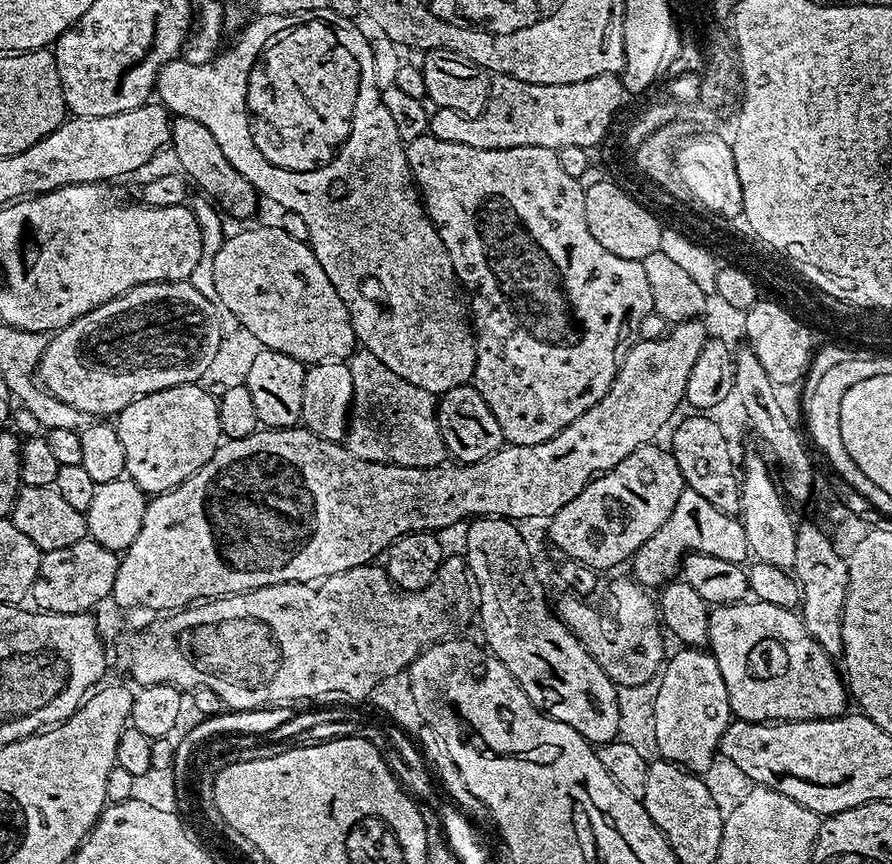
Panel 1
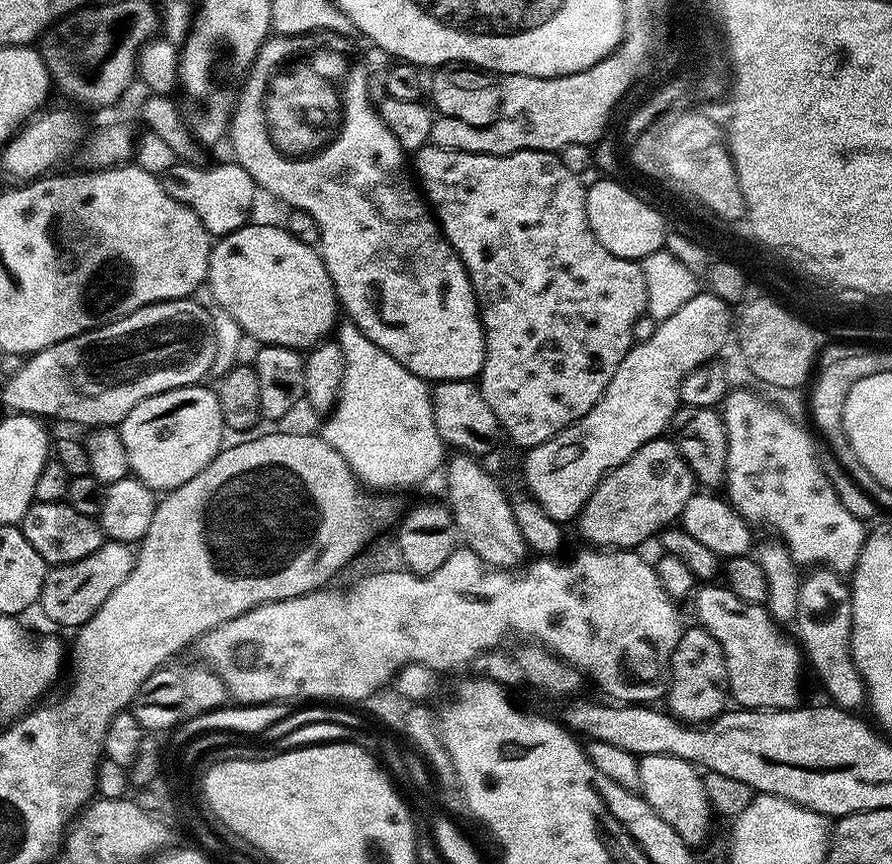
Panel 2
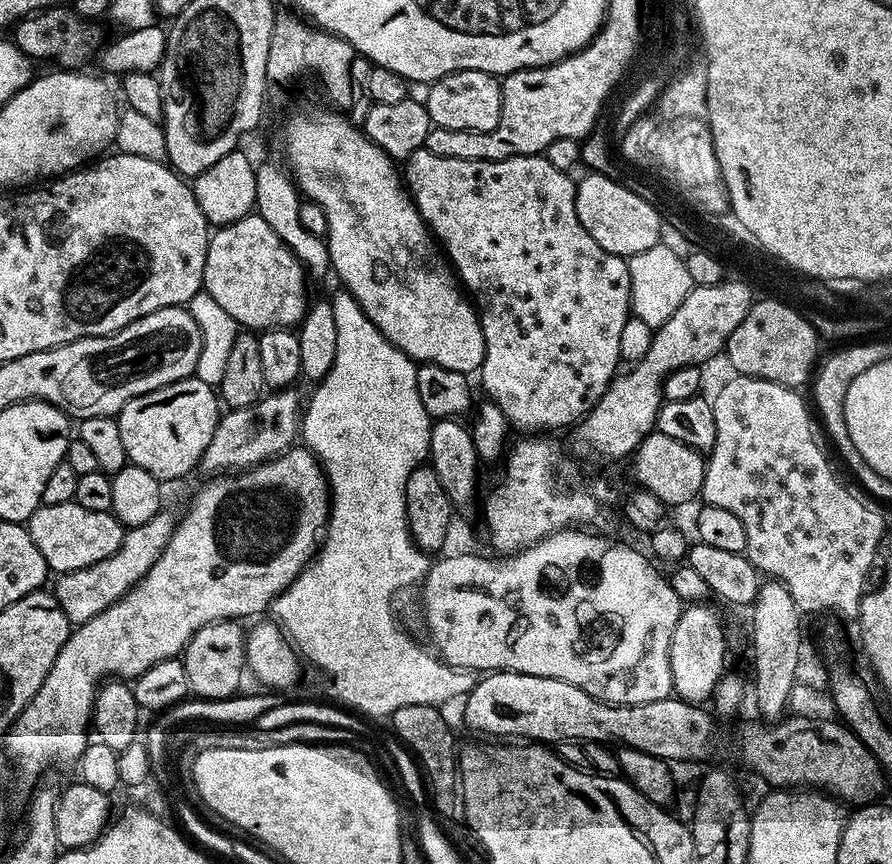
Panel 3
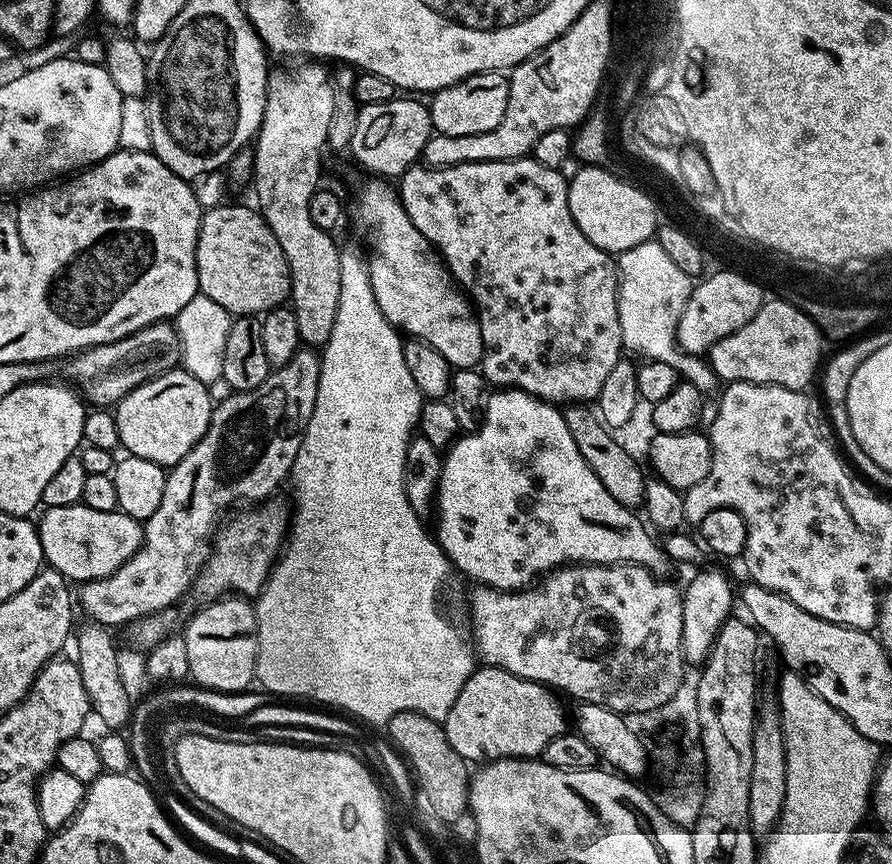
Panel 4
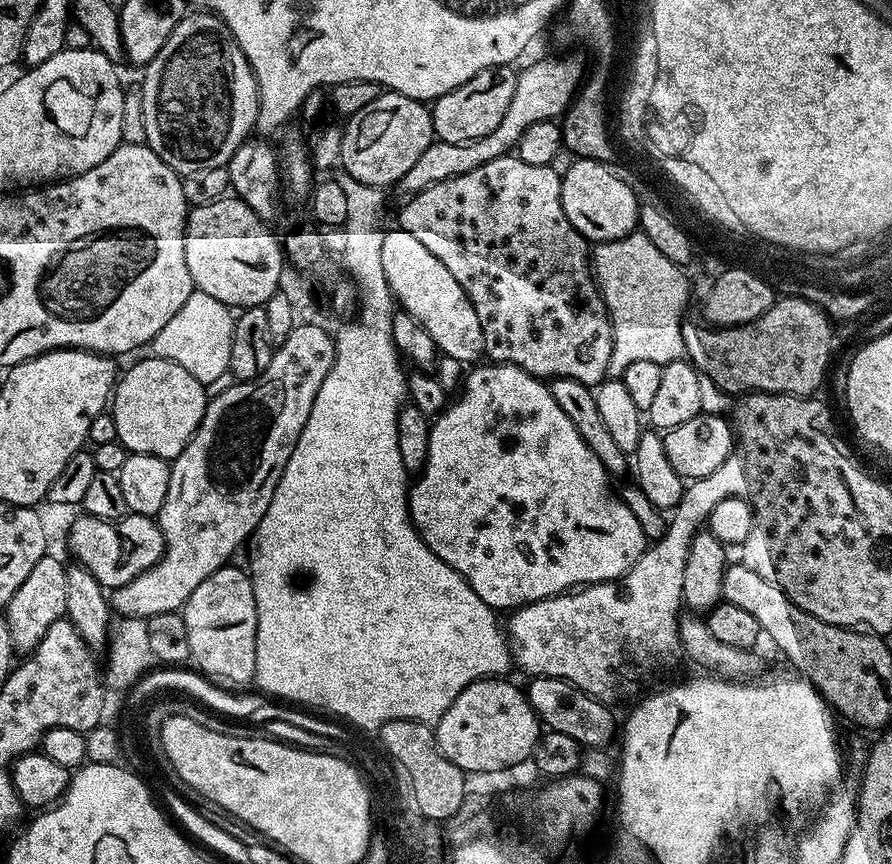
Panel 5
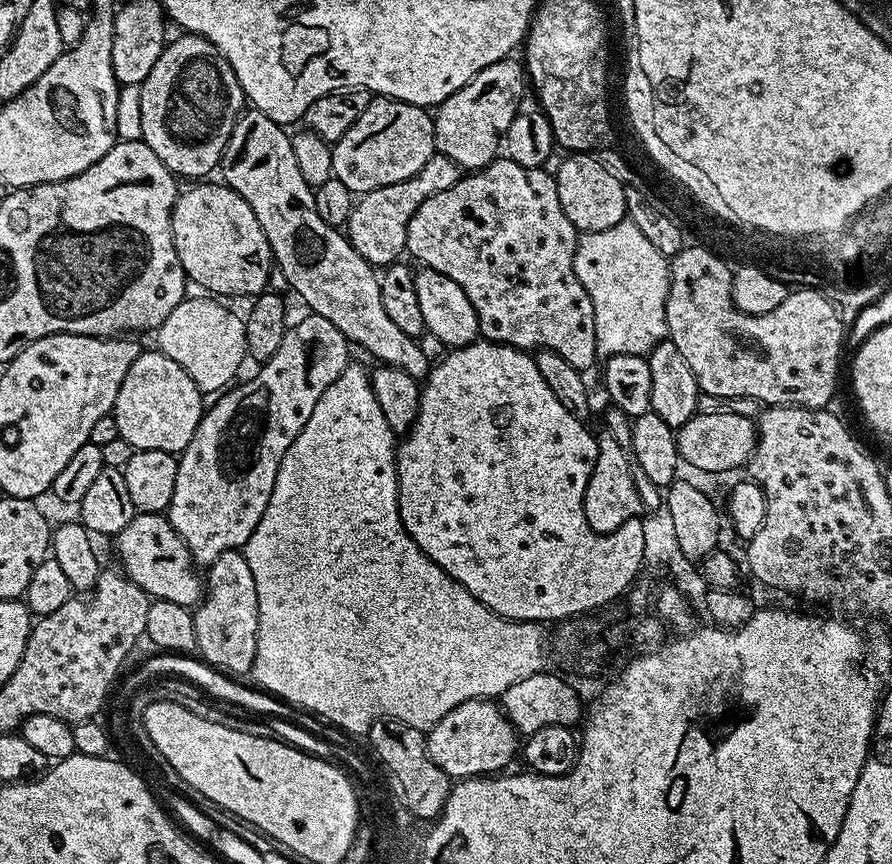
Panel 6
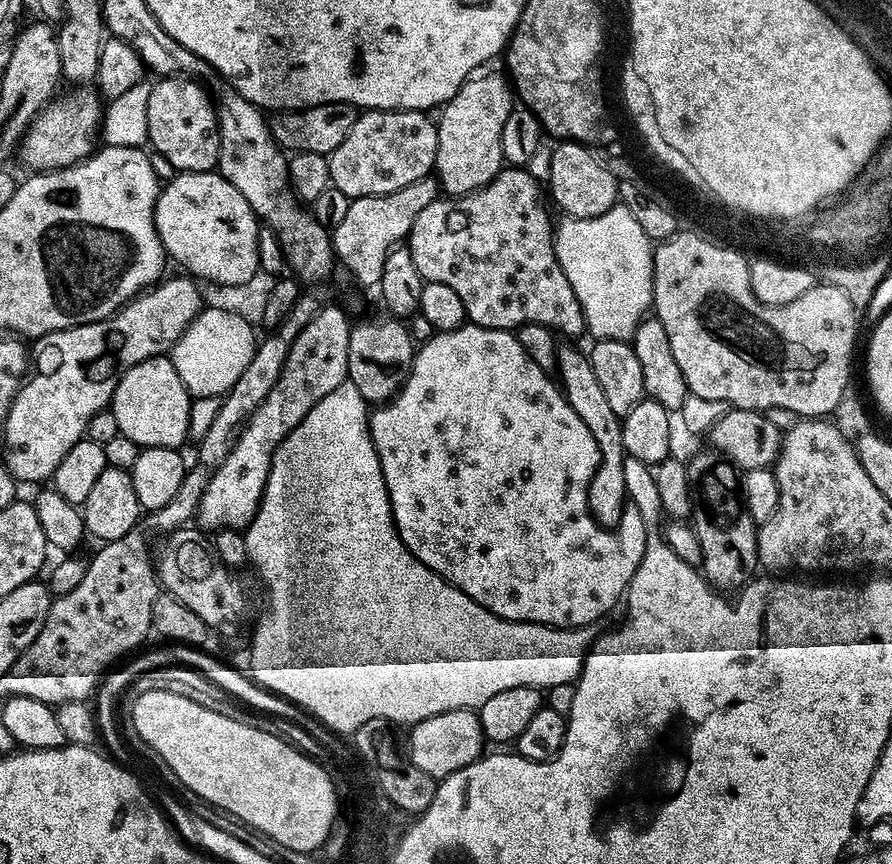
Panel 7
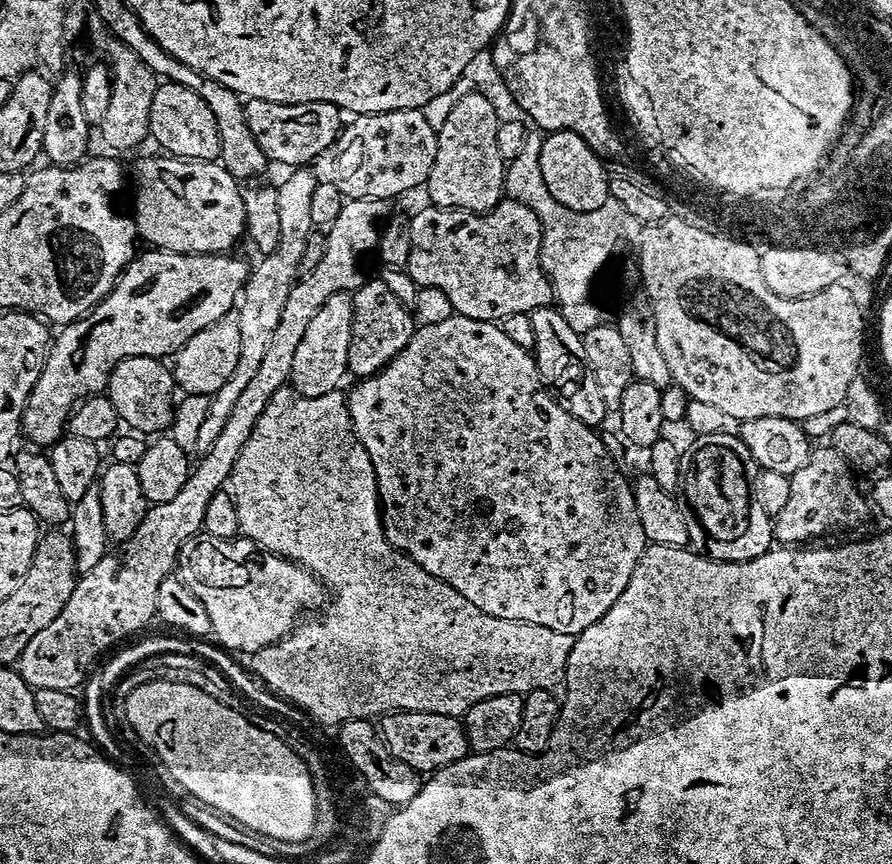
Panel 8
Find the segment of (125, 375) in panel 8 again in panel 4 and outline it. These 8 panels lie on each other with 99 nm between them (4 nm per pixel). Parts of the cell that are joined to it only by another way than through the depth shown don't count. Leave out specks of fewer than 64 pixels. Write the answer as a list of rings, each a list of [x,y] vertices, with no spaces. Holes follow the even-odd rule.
[[[183,370],[163,372],[161,376],[139,384],[114,405],[120,448],[129,456],[146,458],[146,462],[171,470],[194,450],[210,426],[214,399],[208,392],[211,392],[209,385],[198,382],[198,378]]]

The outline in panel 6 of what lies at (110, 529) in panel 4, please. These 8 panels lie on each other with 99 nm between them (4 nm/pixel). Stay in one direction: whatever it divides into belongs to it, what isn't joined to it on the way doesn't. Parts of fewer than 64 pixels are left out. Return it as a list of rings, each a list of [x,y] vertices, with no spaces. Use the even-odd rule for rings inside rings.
[[[137,512],[134,519],[114,537],[116,552],[120,555],[119,567],[132,583],[142,586],[148,597],[166,602],[178,602],[178,606],[192,610],[200,603],[206,584],[196,571],[186,542],[174,530],[167,515],[159,512]]]

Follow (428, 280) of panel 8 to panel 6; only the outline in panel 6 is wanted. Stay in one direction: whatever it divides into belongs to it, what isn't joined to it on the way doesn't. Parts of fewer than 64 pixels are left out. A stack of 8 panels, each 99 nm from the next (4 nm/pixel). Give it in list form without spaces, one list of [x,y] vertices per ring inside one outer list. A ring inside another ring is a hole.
[[[497,158],[486,167],[469,171],[461,175],[457,184],[450,186],[450,190],[442,190],[442,194],[434,194],[434,198],[426,198],[418,210],[414,210],[414,218],[410,218],[408,227],[407,255],[417,260],[417,265],[432,268],[438,274],[446,274],[446,278],[454,278],[458,286],[470,298],[470,306],[474,306],[474,314],[478,318],[480,336],[486,340],[493,340],[496,344],[509,344],[512,348],[521,350],[554,350],[554,354],[562,354],[570,366],[581,370],[588,370],[595,360],[598,360],[596,335],[594,334],[594,302],[590,302],[590,294],[586,294],[586,286],[578,282],[578,274],[574,274],[574,254],[578,230],[566,218],[566,210],[562,210],[562,202],[558,202],[556,177],[544,168],[527,168],[518,166],[518,162],[507,158]]]

